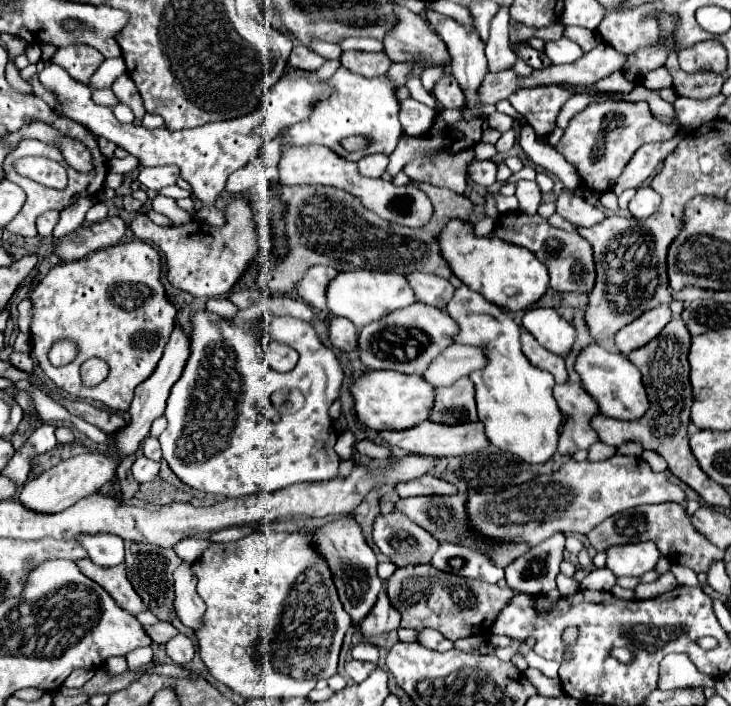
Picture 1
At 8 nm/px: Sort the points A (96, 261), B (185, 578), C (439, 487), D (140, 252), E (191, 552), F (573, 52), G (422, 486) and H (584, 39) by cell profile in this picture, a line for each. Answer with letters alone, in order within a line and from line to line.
A D
B
C G
E
F
H

